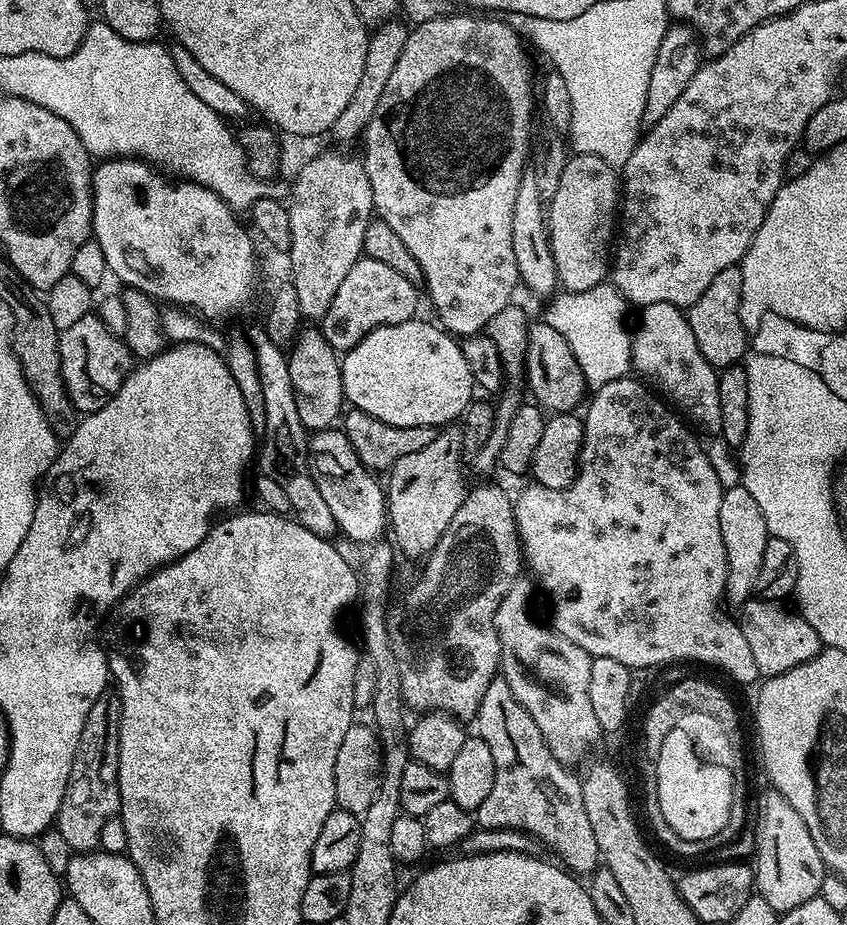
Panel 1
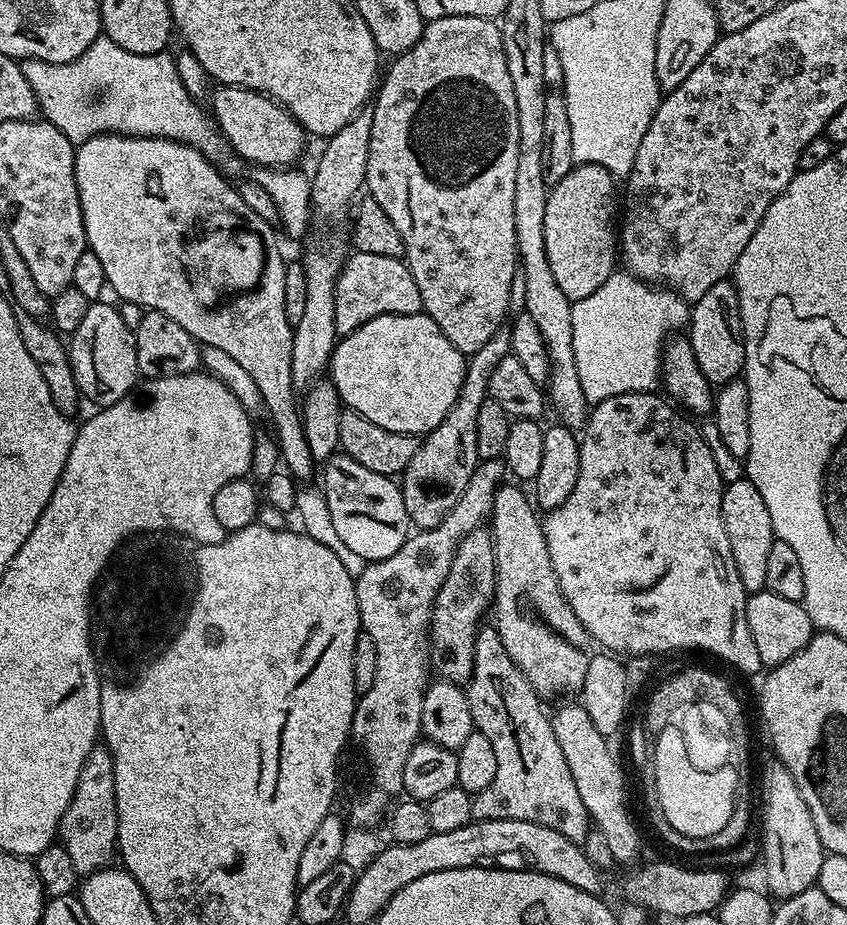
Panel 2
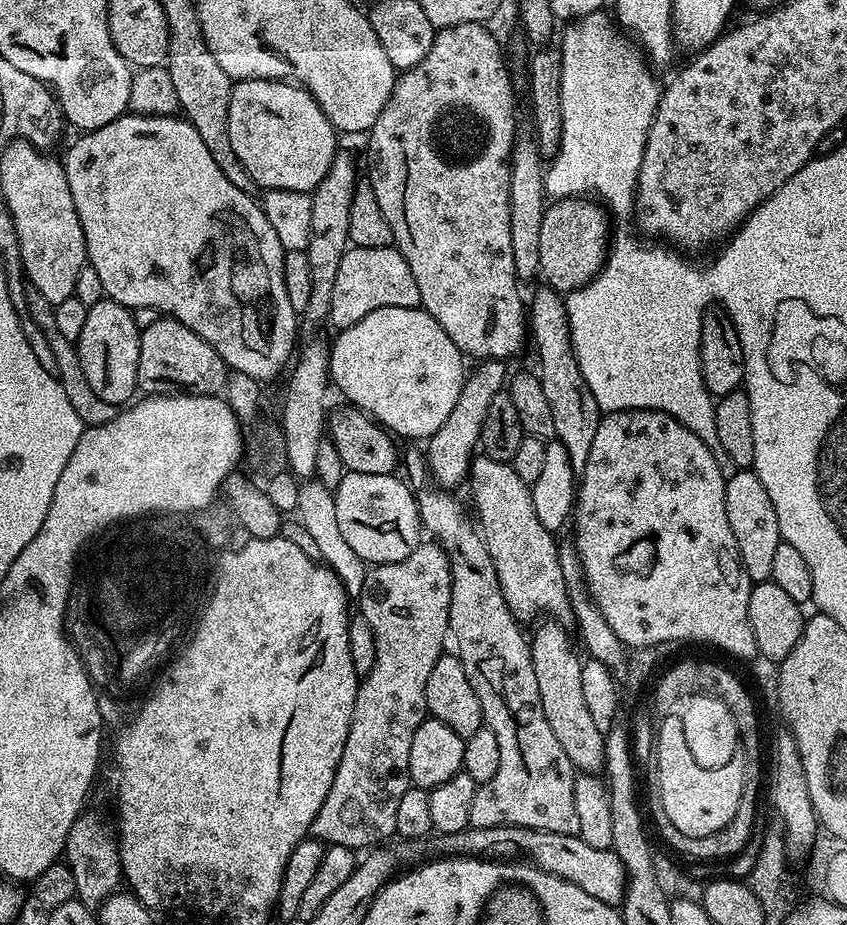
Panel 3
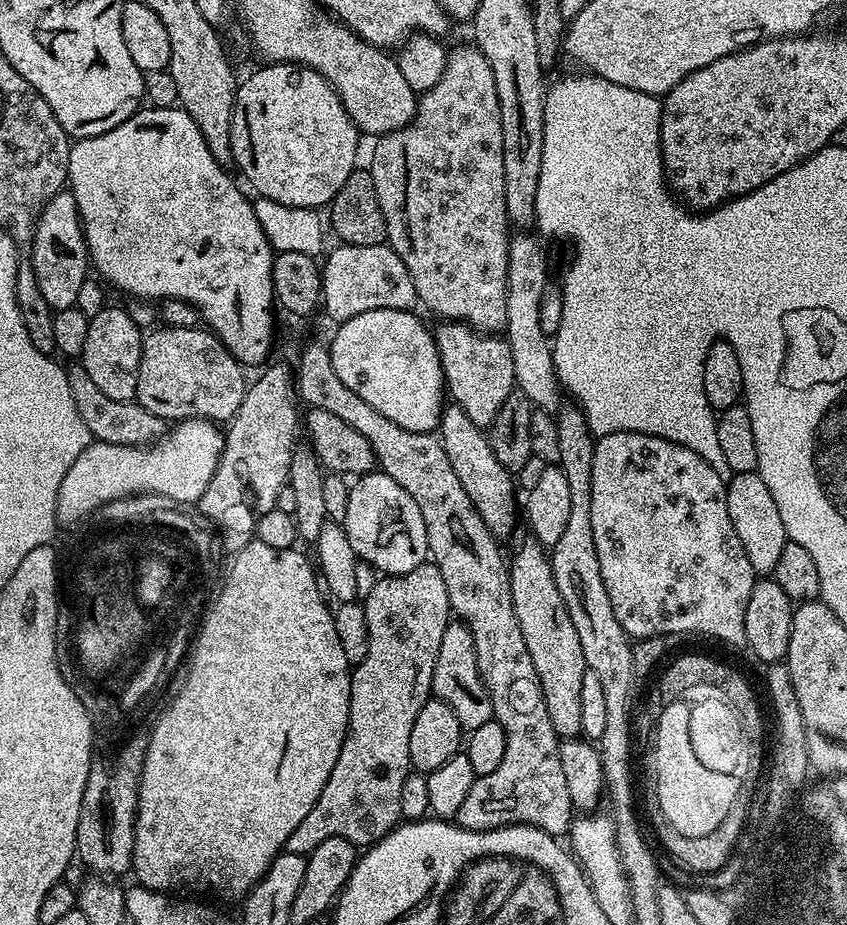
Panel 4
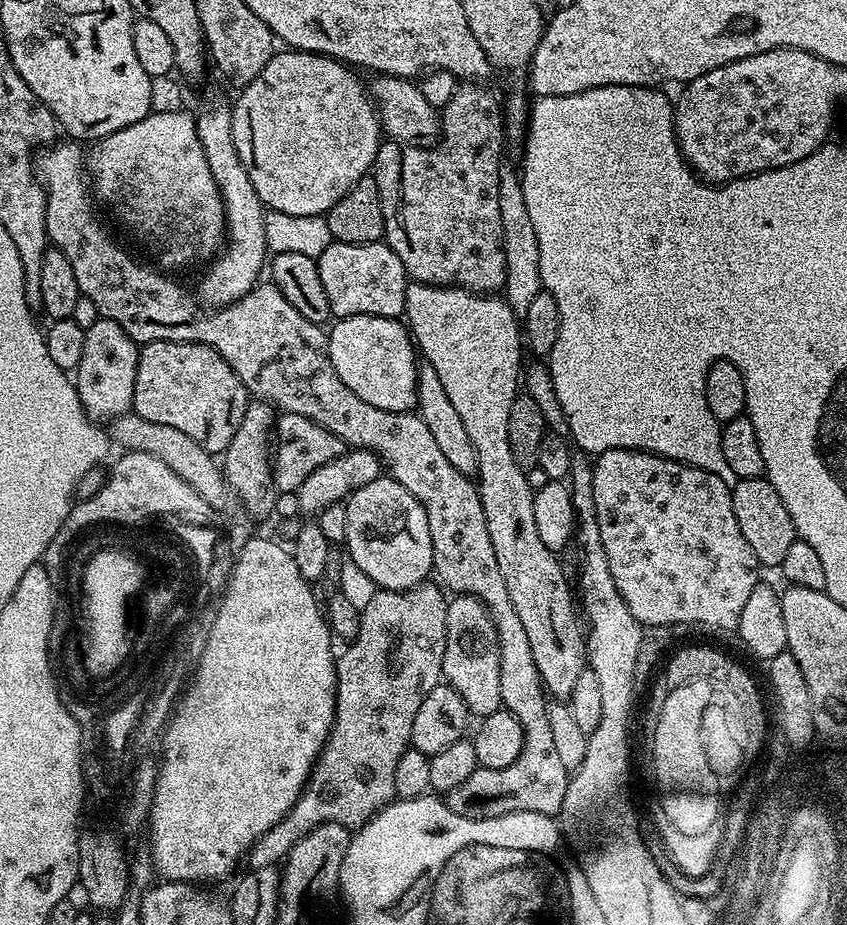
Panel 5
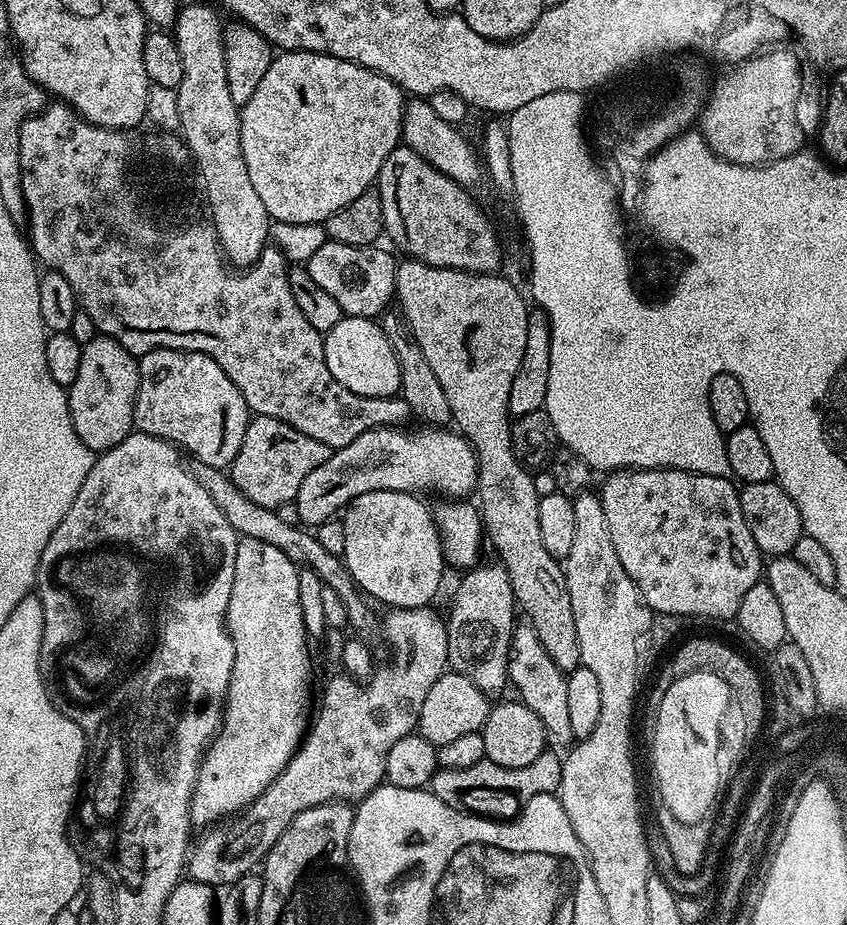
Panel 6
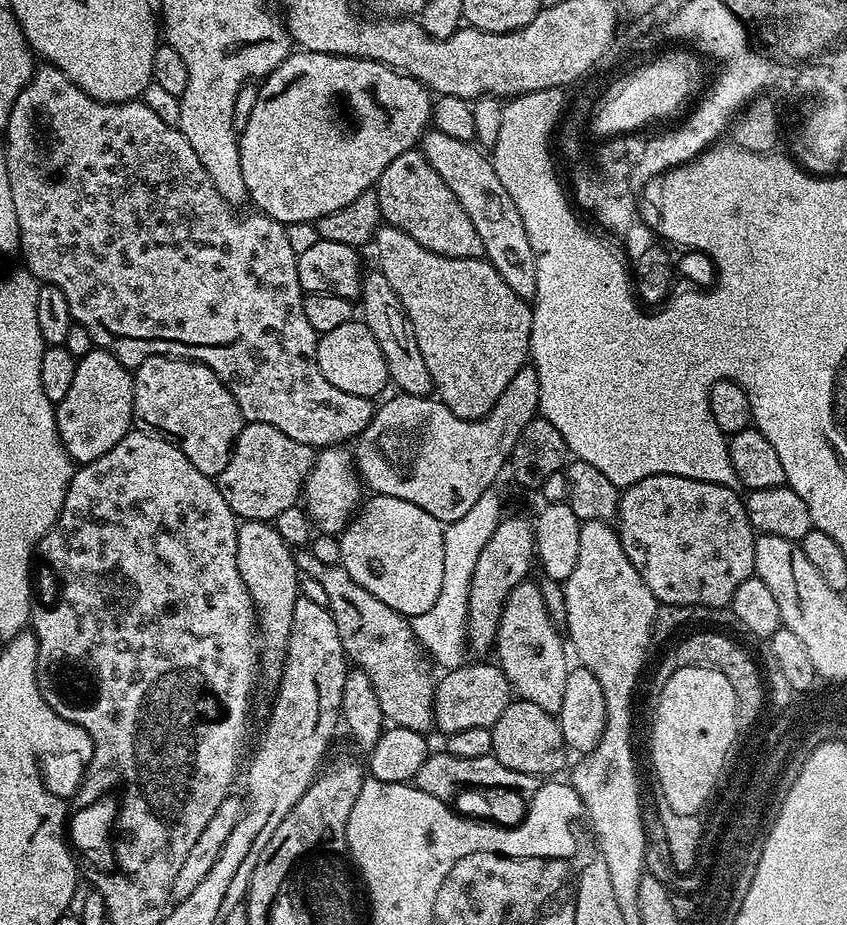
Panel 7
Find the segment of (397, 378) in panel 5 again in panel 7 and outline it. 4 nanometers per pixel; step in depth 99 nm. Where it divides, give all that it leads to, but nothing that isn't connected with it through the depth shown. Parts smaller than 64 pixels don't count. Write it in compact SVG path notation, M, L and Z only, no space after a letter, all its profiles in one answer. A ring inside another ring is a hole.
M354 318L335 330L323 333L316 341L316 361L322 374L326 374L326 382L330 382L330 386L338 386L338 390L346 390L346 394L376 398L384 387L389 387L382 346L378 346L378 341L374 339L374 334L370 334L363 319Z

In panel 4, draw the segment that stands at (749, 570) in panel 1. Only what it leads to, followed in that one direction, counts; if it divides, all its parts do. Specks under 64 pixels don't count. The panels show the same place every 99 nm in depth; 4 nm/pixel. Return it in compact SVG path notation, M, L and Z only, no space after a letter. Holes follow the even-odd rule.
M759 471L735 473L727 485L726 506L730 510L730 522L734 522L734 534L738 534L738 542L742 542L742 550L746 550L746 558L750 558L750 566L757 577L771 577L774 566L778 566L778 557L782 555L782 546L789 541L774 497L766 482L762 482Z

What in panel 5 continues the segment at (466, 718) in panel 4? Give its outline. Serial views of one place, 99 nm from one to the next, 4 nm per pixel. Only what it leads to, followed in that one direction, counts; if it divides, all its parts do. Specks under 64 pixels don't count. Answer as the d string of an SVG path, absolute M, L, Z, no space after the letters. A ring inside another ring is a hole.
M456 594L449 599L446 610L446 650L442 654L443 683L451 688L466 702L473 717L483 718L501 711L502 708L502 674L500 673L500 651L498 634L494 622L488 616L488 607L476 596Z

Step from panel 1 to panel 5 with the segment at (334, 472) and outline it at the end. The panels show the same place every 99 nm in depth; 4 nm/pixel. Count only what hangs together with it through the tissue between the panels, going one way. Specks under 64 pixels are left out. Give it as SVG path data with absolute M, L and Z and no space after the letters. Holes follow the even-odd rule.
M381 474L374 482L366 482L354 490L346 500L346 552L355 556L359 569L372 578L377 589L406 590L425 583L429 579L432 567L432 543L430 526L426 522L426 510L397 480L387 474Z

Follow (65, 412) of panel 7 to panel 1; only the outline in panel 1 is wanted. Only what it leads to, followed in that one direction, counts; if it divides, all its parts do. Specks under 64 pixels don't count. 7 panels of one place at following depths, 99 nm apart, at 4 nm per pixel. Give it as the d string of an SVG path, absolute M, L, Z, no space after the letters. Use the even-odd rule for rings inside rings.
M89 314L81 318L75 326L70 326L60 334L60 361L64 385L81 414L97 412L118 394L122 382L134 367L134 357L123 339L115 336L102 322L99 314Z

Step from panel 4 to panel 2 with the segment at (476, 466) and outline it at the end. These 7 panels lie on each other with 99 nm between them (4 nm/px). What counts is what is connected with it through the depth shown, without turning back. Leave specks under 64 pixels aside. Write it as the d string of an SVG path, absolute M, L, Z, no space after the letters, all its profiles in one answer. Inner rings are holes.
M501 486L496 490L496 497L492 503L490 517L490 531L492 541L496 546L496 601L494 604L494 627L502 638L506 650L516 658L516 665L524 669L525 676L532 683L536 695L541 698L547 696L560 696L563 692L579 693L582 682L586 678L586 666L589 653L583 652L578 645L572 644L576 640L578 625L576 617L569 610L564 601L564 595L560 593L558 578L554 574L554 566L550 562L550 550L546 550L546 534L541 517L538 515L535 503L520 488L507 488ZM511 604L533 604L540 611L544 624L535 624L532 620L516 621L516 608Z

